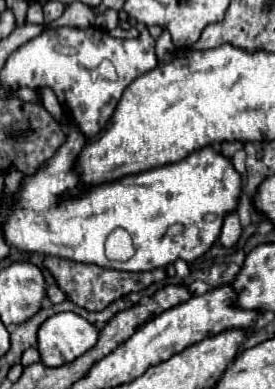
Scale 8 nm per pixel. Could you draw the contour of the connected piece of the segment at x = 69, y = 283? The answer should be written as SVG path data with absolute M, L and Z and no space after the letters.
M47 257L45 267L51 271L51 275L57 279L57 285L65 291L65 295L79 307L85 307L87 311L103 311L109 303L115 299L131 293L131 291L141 291L149 287L155 281L167 279L165 269L153 269L153 271L143 271L143 273L129 273L129 271L115 271L115 269L103 269L97 265L87 265L87 263L75 263L69 259L59 259L59 257Z

